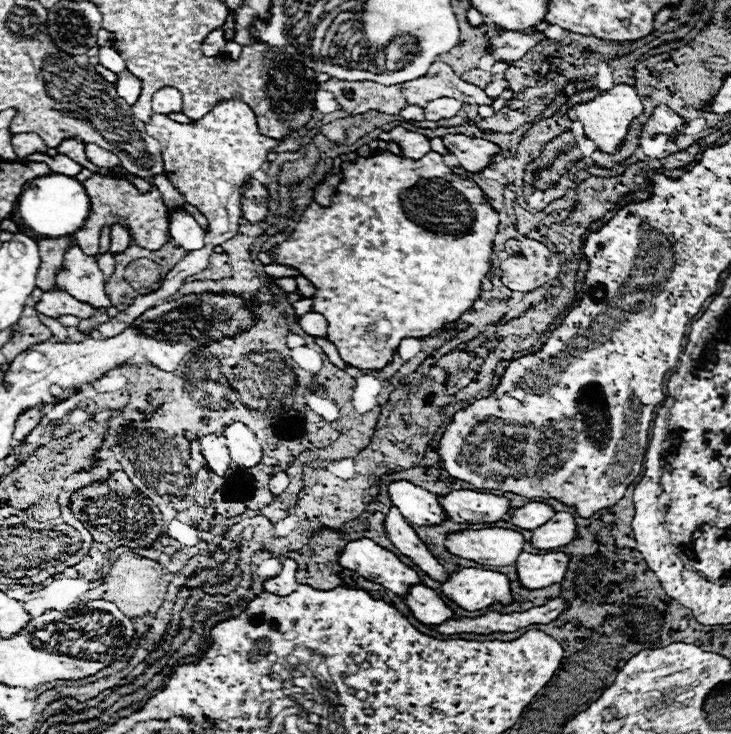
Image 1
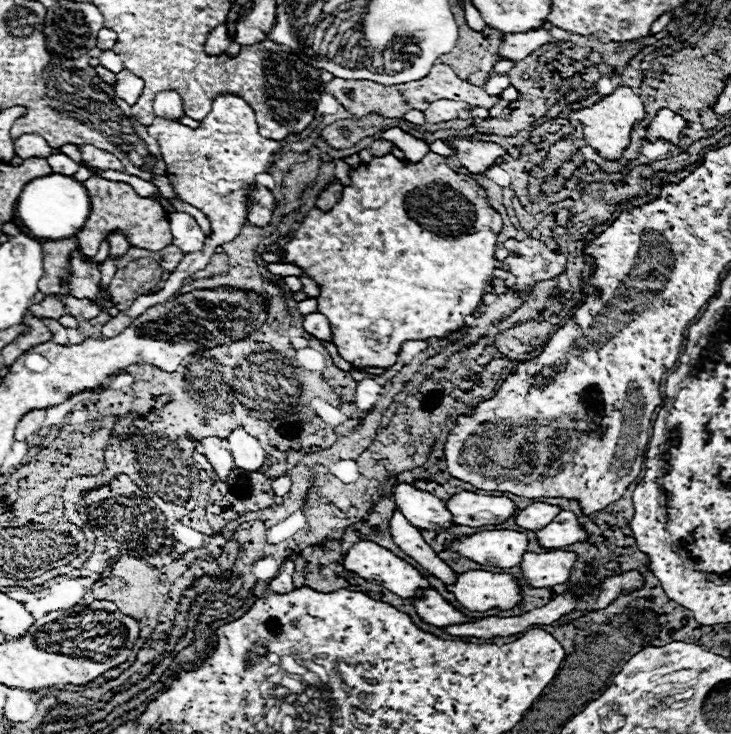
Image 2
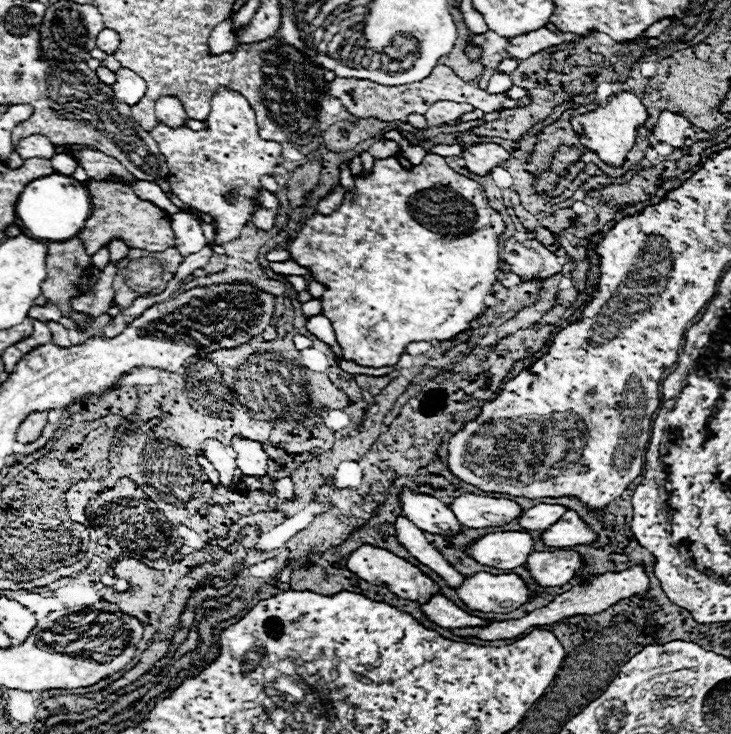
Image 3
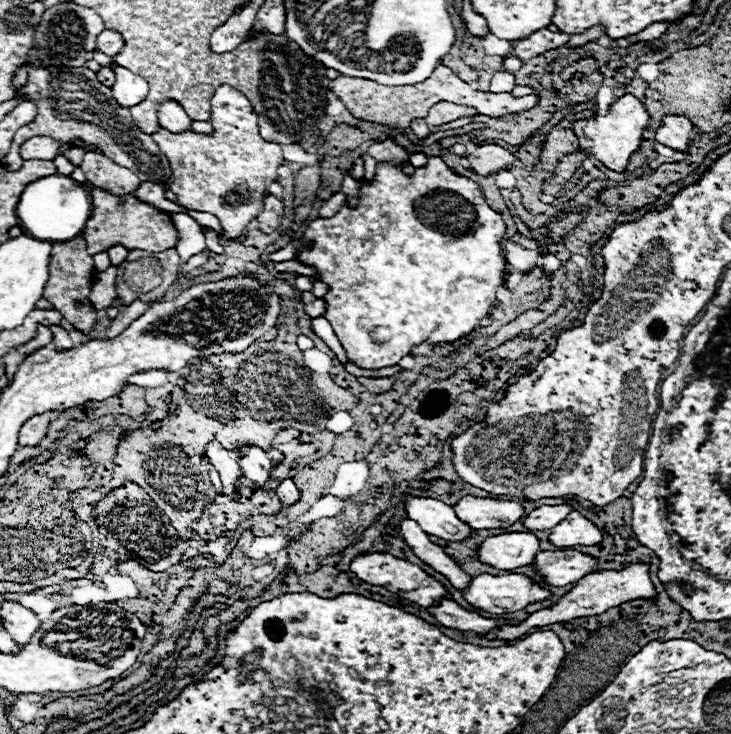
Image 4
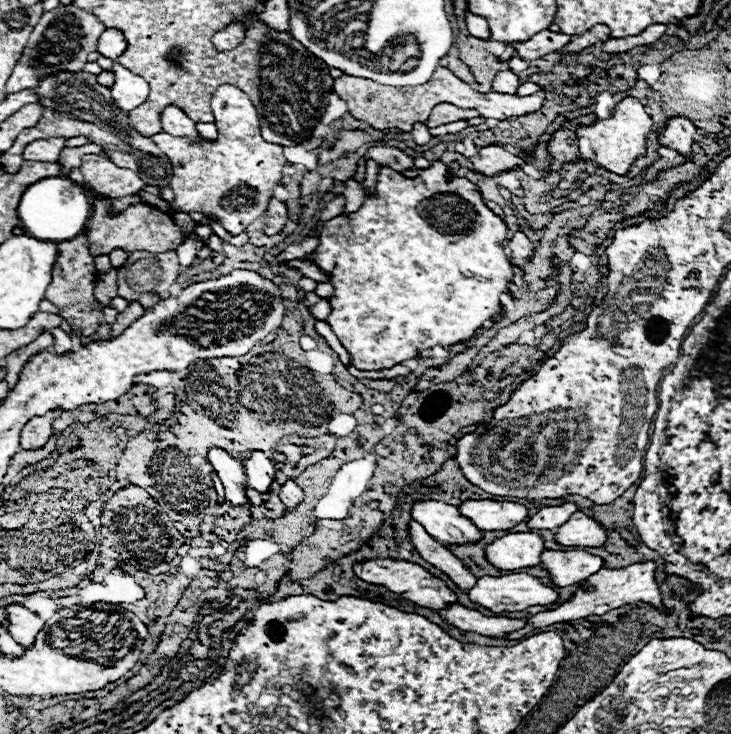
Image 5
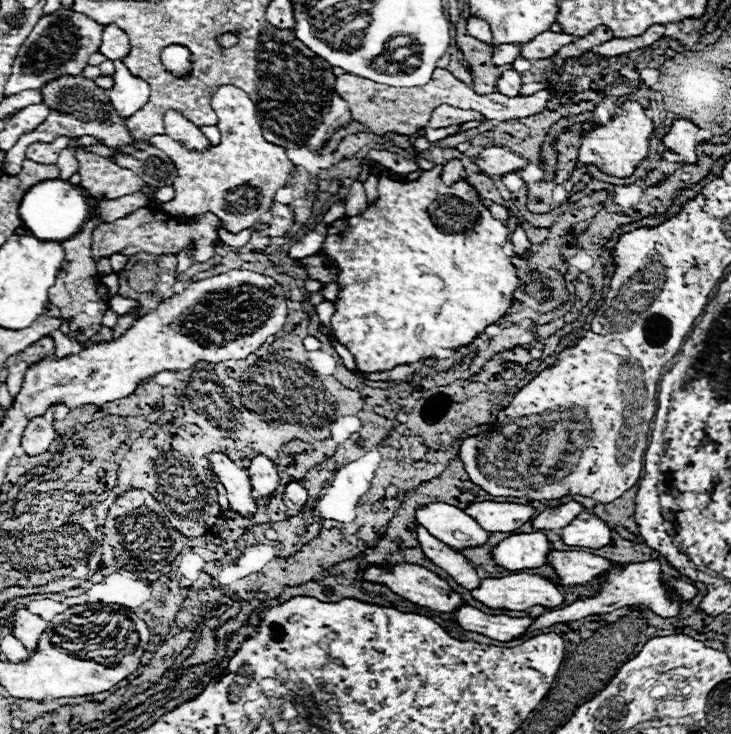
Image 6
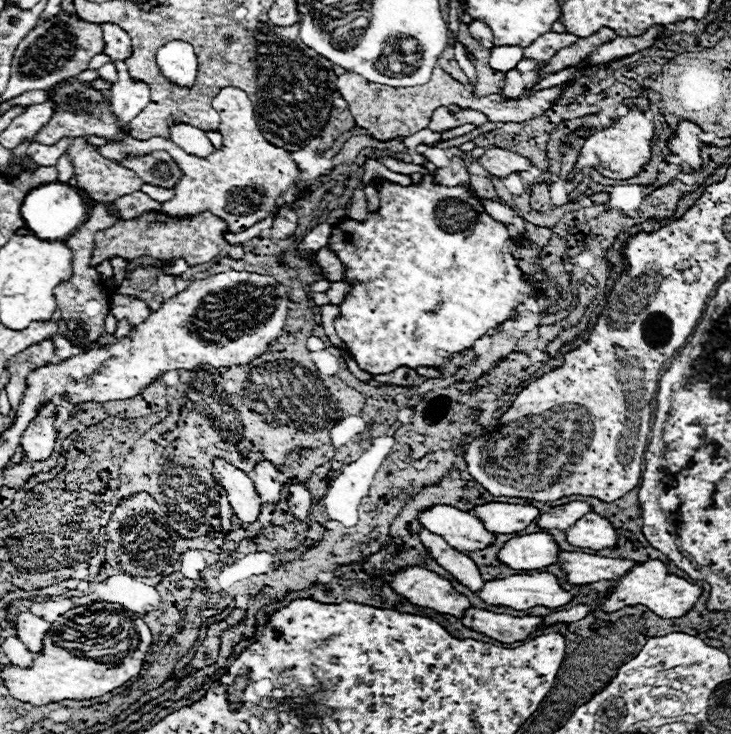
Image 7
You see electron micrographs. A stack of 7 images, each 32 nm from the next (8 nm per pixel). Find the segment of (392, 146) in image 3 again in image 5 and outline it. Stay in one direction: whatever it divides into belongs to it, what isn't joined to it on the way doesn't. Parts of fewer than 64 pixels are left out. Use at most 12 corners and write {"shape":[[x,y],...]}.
{"shape":[[390,146],[368,150],[368,158],[396,172],[414,168],[414,162],[402,150]]}

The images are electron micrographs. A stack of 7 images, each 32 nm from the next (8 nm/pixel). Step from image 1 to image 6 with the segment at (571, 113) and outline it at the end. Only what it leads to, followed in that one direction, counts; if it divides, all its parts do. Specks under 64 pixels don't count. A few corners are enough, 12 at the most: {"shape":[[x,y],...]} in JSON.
{"shape":[[638,102],[582,136],[578,166],[628,178],[654,130]]}

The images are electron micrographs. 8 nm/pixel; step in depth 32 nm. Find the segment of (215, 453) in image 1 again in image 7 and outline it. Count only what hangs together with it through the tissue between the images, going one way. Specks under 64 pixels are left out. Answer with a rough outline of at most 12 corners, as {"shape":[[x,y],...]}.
{"shape":[[224,460],[214,472],[242,522],[260,516],[254,482]]}

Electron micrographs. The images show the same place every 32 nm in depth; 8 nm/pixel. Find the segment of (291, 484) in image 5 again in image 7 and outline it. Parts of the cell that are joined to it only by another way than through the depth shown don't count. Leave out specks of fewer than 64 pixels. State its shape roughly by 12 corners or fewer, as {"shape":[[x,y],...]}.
{"shape":[[290,486],[290,508],[308,520],[314,497],[304,486]]}

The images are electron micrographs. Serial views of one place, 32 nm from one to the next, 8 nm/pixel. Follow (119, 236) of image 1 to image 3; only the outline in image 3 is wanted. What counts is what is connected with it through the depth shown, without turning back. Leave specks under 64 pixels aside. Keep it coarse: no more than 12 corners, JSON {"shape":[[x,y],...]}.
{"shape":[[122,240],[108,246],[110,260],[120,262],[126,258],[128,246]]}

